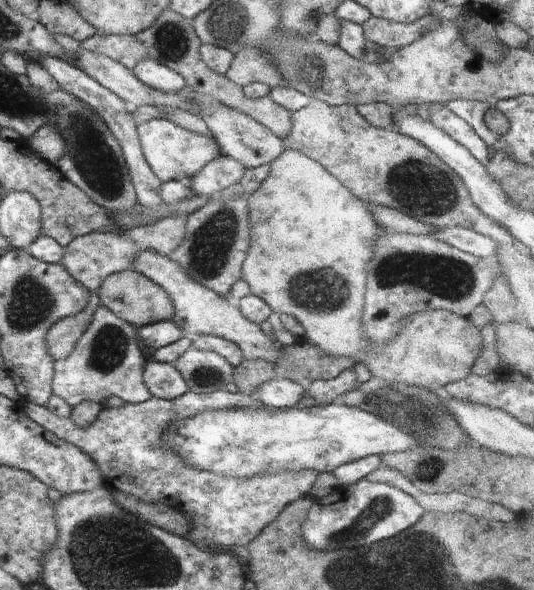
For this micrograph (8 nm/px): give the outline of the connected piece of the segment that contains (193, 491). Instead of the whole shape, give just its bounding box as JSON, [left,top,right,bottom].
[24,347,318,547]

